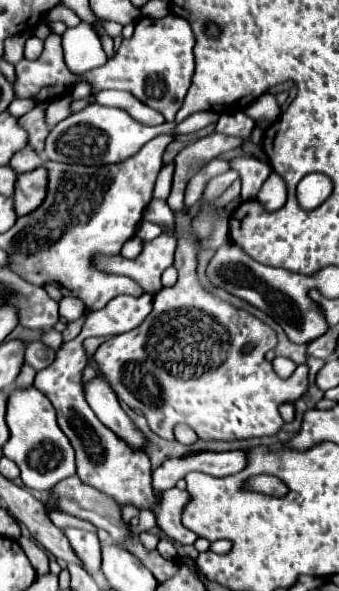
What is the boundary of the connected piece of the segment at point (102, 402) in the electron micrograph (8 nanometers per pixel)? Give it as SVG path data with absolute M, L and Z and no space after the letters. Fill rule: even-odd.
M97 375L95 379L85 383L85 399L87 399L89 407L95 411L95 415L109 429L113 429L117 435L121 435L129 445L143 449L143 445L145 445L143 435L135 427L131 427L129 417L125 415L125 411L119 405L117 393L101 375Z

